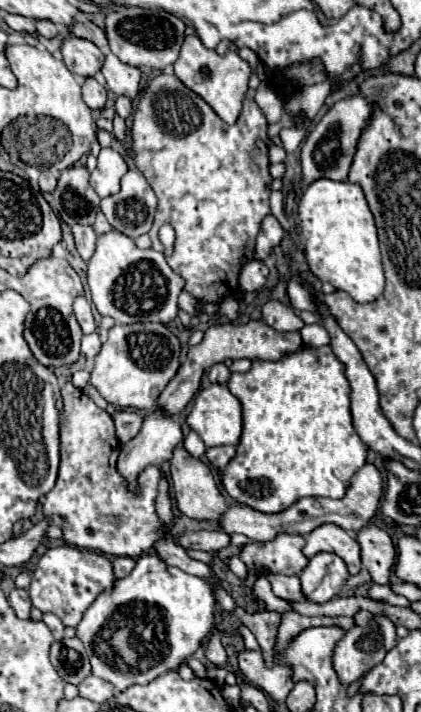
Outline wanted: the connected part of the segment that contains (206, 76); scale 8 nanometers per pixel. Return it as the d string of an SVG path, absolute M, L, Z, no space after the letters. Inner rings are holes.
M186 36L180 56L174 62L174 74L176 78L204 98L204 102L226 122L234 124L238 120L238 114L242 110L242 100L248 90L248 78L250 78L250 64L238 56L236 50L230 50L226 56L218 56L214 50L206 50L198 36Z

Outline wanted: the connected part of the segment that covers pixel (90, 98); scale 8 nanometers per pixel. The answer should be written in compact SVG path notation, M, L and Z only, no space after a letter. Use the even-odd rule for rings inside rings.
M86 78L82 82L82 98L92 110L102 110L106 104L106 88L94 78Z

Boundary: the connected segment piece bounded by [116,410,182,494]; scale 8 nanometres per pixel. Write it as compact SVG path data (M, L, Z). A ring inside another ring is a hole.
M160 410L150 412L148 416L144 416L144 424L142 430L138 432L136 438L124 442L120 448L120 456L118 456L118 472L120 476L126 480L126 486L132 494L138 494L138 476L148 468L148 466L162 466L166 460L170 460L172 450L176 448L176 444L182 440L182 430L176 422L176 418L170 418L166 414L162 414Z

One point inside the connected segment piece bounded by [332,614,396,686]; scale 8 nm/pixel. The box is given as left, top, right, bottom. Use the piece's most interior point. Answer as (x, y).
(361, 649)

